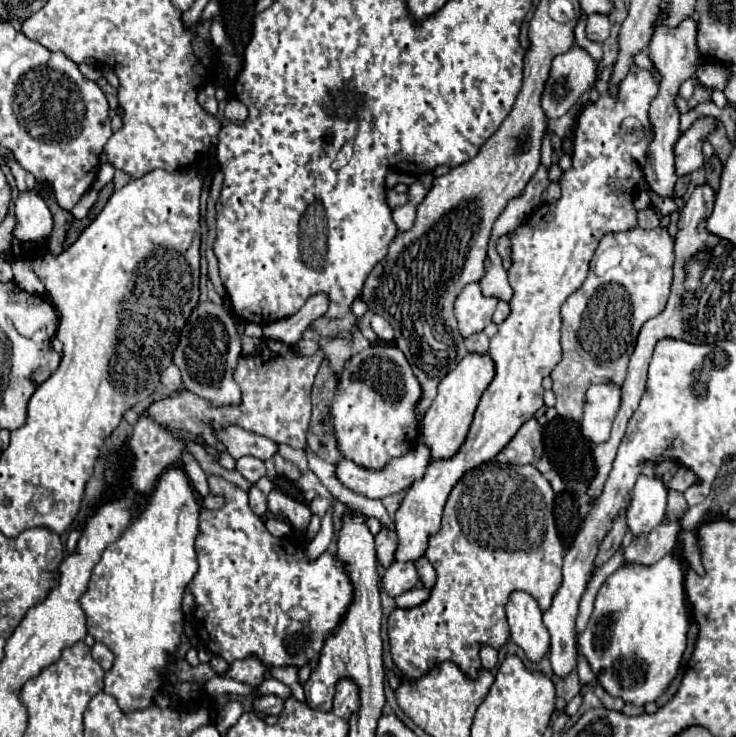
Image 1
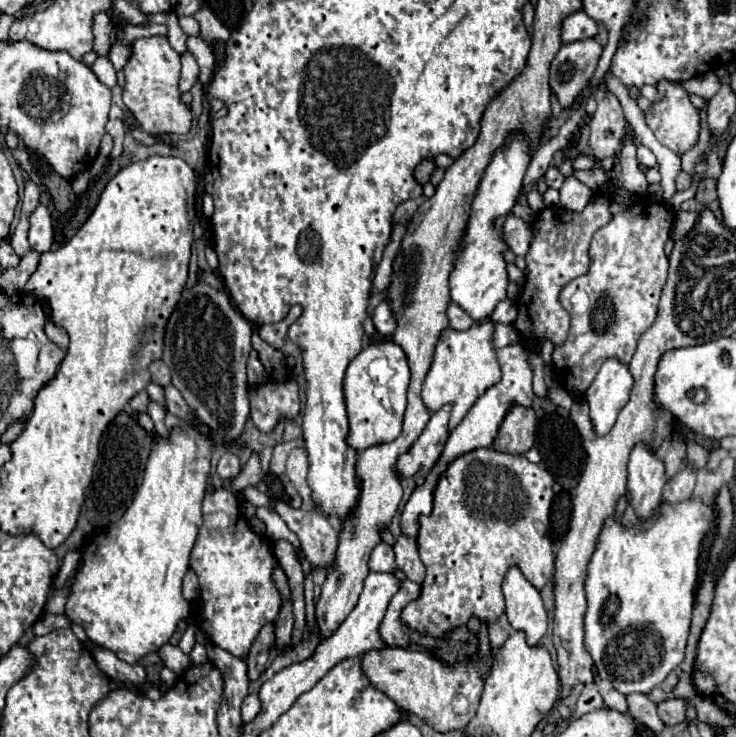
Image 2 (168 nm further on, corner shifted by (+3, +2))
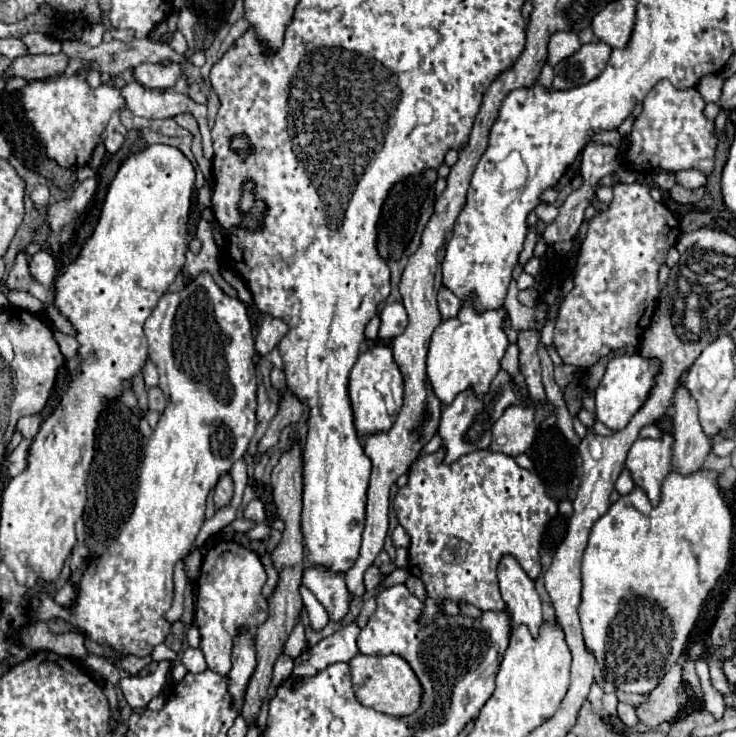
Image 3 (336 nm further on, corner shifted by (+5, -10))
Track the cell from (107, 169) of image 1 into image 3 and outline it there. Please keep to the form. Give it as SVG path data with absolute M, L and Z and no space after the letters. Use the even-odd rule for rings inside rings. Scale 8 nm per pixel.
M110 132L110 134L106 136L106 140L104 140L104 146L106 146L106 150L108 150L110 154L116 154L116 150L122 146L122 142L124 142L124 136L122 136L122 134Z

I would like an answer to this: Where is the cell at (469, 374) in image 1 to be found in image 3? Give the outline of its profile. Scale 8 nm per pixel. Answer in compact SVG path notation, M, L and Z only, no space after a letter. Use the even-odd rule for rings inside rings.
M470 294L464 300L460 312L454 318L444 320L434 330L434 336L430 340L430 350L428 350L428 376L436 396L442 400L444 406L448 406L454 400L454 396L458 396L458 392L464 392L470 386L474 388L476 396L486 394L486 388L490 386L490 380L500 370L500 360L510 344L504 332L504 320L506 320L504 306L496 310L476 312Z

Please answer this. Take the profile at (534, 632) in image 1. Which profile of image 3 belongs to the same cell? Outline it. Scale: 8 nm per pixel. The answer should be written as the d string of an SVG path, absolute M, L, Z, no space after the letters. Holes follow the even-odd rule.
M502 556L498 564L498 582L502 600L510 608L512 622L516 626L526 624L532 636L538 636L542 624L542 602L534 588L534 580L522 570L514 556Z

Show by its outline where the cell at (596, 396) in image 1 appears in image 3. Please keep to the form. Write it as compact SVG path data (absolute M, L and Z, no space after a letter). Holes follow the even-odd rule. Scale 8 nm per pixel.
M618 354L608 360L604 378L596 390L596 416L612 430L622 430L632 416L640 410L640 406L650 396L650 390L656 384L656 376L660 374L662 362L658 358L646 358L636 354Z

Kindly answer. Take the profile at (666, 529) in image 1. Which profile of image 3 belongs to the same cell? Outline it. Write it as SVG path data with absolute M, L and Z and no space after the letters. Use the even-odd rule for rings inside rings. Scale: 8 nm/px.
M682 384L674 392L674 458L672 458L672 470L678 472L696 472L710 448L712 442L704 434L700 420L698 420L698 404L690 390L686 390Z

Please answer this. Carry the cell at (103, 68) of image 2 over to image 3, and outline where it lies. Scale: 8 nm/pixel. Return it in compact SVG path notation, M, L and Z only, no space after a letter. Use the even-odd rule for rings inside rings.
M140 84L124 86L122 96L126 100L126 108L130 108L138 116L172 118L172 116L184 114L184 112L192 114L200 124L204 158L212 160L212 138L210 138L210 128L206 124L206 104L198 104L190 96L174 92L174 90L146 92Z

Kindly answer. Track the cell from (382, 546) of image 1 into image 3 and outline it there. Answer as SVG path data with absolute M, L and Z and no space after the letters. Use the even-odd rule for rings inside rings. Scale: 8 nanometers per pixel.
M370 566L370 568L366 570L366 574L364 574L364 586L366 586L366 590L368 590L368 592L374 590L374 588L380 584L380 578L382 578L380 570L378 570L376 566Z

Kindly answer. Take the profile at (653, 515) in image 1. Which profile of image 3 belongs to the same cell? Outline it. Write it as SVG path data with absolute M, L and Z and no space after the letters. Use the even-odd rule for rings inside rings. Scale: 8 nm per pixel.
M664 432L662 438L638 438L626 458L626 468L632 472L634 484L642 488L650 502L660 502L660 488L672 468L672 444L674 436Z

